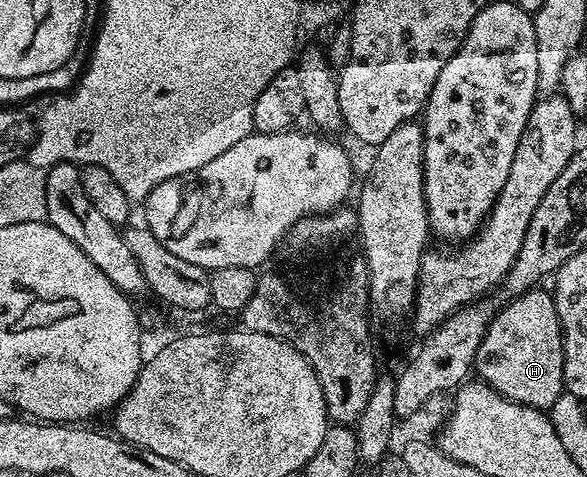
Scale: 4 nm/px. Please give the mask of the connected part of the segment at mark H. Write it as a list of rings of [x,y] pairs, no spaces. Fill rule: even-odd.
[[[540,291],[523,292],[521,296],[509,299],[508,305],[493,315],[488,333],[476,355],[474,372],[475,375],[480,375],[477,377],[483,383],[490,385],[495,392],[513,400],[514,403],[550,410],[564,392],[564,331],[560,325],[553,293]]]

